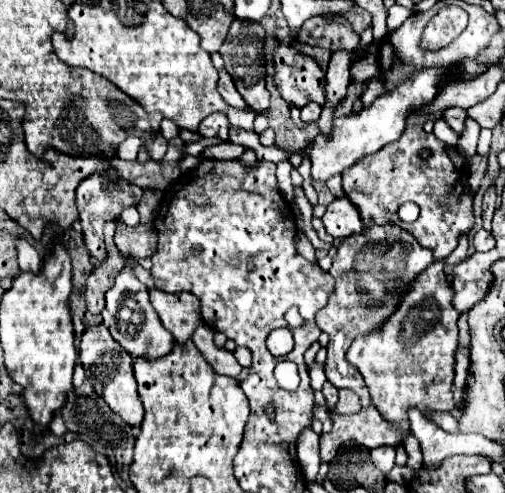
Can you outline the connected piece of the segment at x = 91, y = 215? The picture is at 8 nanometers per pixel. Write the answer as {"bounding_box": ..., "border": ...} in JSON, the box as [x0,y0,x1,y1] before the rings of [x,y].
{"bounding_box":[76,168,142,264],"border":[[[112,168],[112,172],[92,174],[92,176],[88,176],[80,182],[80,186],[76,188],[76,206],[78,206],[78,212],[80,212],[84,242],[86,242],[86,248],[90,250],[92,264],[100,264],[100,260],[104,260],[104,256],[106,256],[104,234],[102,234],[104,224],[108,220],[114,220],[124,208],[136,206],[140,202],[140,198],[142,198],[142,188],[138,188],[136,184],[120,178],[114,168]]]}

